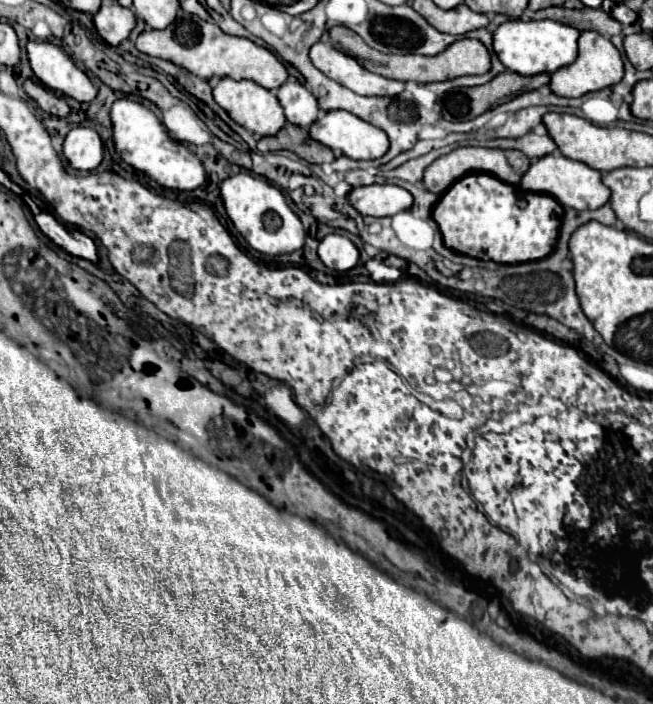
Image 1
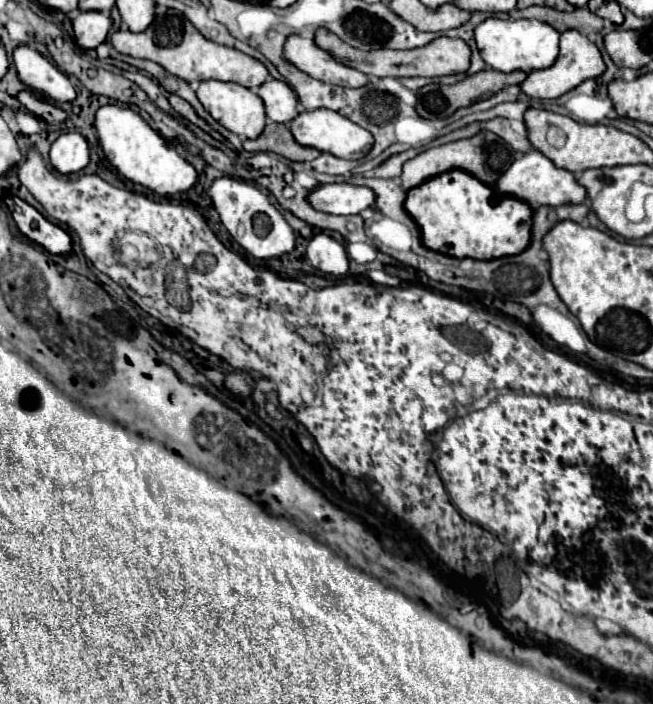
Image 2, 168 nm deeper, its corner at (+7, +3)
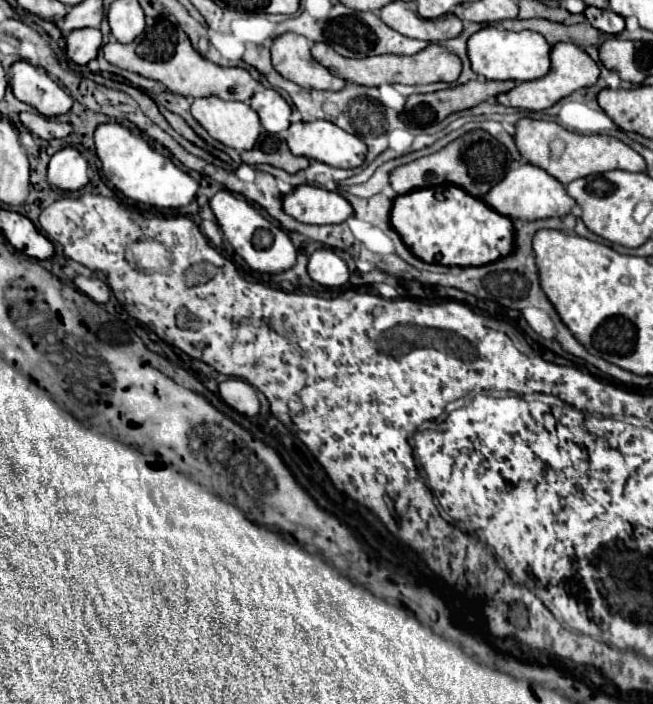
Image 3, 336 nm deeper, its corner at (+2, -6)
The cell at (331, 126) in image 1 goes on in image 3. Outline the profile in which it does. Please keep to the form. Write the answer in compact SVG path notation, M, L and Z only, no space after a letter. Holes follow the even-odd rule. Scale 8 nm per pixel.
M317 119L311 123L305 123L305 121L291 123L291 127L287 129L287 145L289 145L291 153L295 153L295 155L303 155L307 159L321 161L321 163L327 163L327 165L339 167L339 169L361 167L365 163L365 155L367 155L367 145L359 137L355 137L355 135L339 129L335 123L323 121L323 119Z

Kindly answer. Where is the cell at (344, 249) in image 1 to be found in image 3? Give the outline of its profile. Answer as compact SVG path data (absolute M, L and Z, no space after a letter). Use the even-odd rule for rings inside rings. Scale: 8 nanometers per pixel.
M327 247L317 249L309 257L307 271L315 283L325 287L341 287L349 281L347 263L333 249L327 249Z

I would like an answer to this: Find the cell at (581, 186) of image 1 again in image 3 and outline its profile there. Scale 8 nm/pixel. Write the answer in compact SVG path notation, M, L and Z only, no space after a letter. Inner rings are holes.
M521 163L517 169L511 169L499 185L495 185L483 201L493 207L497 213L511 217L511 219L523 219L523 221L537 221L537 219L547 219L547 217L563 217L571 213L575 207L575 199L569 197L565 191L565 185L559 183L553 175L549 175L545 169L531 165L531 163Z

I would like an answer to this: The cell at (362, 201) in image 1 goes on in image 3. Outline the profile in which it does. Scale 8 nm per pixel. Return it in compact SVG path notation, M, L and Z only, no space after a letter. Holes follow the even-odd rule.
M299 185L293 193L283 197L285 213L301 223L335 225L355 215L351 203L339 193L325 191L313 185Z

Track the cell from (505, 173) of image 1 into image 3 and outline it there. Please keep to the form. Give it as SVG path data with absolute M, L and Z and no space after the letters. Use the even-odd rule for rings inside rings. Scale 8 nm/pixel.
M471 131L465 137L449 143L445 149L441 149L433 155L427 155L427 157L421 157L421 159L407 163L407 165L397 167L391 173L391 187L397 195L405 195L405 193L411 193L413 189L437 187L447 181L447 183L459 185L461 189L465 189L473 197L481 199L487 195L487 191L491 187L495 187L505 177L507 169L509 169L507 149L489 133Z

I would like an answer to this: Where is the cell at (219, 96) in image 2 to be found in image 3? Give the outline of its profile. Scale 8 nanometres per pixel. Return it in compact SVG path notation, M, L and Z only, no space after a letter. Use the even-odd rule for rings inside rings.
M201 97L191 103L191 113L211 137L237 151L253 149L261 133L259 115L243 101Z

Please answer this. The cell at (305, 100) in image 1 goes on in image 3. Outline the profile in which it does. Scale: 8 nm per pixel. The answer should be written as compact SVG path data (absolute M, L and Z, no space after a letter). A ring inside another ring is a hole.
M261 89L251 97L251 107L257 111L261 125L269 133L281 133L291 125L291 105L275 91Z

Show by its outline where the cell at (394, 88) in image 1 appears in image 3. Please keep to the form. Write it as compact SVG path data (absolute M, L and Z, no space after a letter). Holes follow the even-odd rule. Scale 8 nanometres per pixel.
M285 33L277 37L271 47L271 61L275 71L305 89L343 89L345 81L315 61L309 49L309 41L297 33Z

